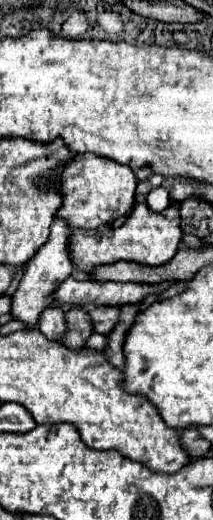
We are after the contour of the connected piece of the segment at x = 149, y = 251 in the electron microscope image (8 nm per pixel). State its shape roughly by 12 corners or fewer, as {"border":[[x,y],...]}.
{"border":[[138,201],[106,235],[74,229],[74,265],[164,265],[182,239],[180,207]]}

